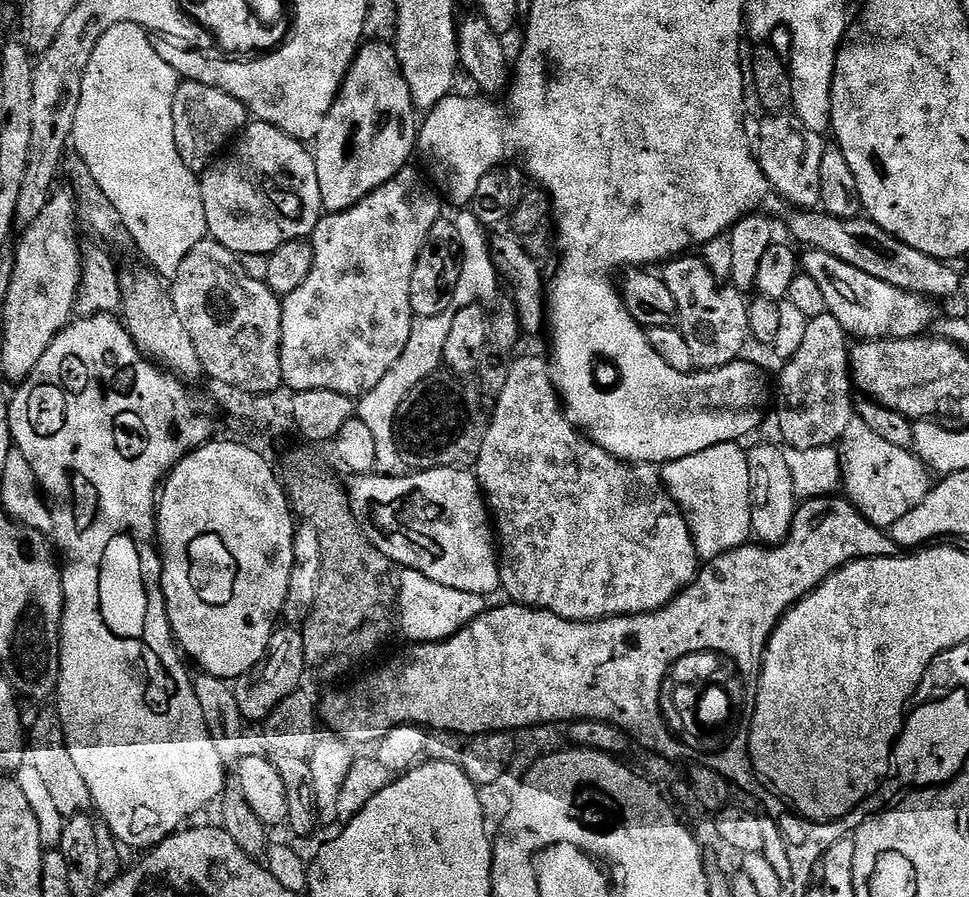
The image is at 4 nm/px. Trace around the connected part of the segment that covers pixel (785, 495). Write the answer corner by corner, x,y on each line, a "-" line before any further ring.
756,444
747,449
750,466
750,498
752,499
752,536
761,545
781,544
792,533
794,514
798,507
798,497
794,490
794,478
790,478
790,469
786,463
784,448
775,448
772,444

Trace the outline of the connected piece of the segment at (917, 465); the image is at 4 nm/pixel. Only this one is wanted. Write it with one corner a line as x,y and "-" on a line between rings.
854,418
846,426
846,434
839,441
840,469
844,475
843,495
867,523
881,530
891,530
898,518
910,514
922,498
926,498
930,487
930,469
915,451
891,444
880,432
875,432
866,421

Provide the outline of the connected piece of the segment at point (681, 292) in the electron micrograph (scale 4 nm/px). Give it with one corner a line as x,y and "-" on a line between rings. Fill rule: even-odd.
676,257
663,267
662,275
670,294
674,295
678,304
680,329
689,343
696,368
712,371
732,364
743,355
750,318
745,295
730,284
719,281
704,264
703,259
694,257

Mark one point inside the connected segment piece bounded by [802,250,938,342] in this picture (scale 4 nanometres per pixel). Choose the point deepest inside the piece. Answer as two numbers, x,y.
868,308

